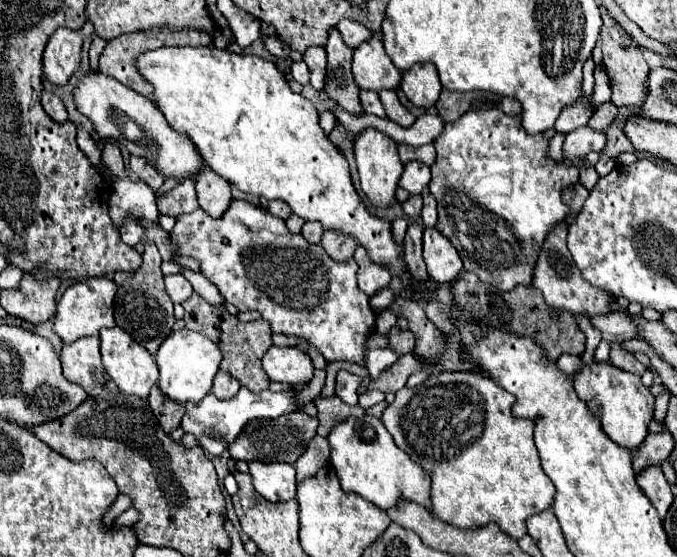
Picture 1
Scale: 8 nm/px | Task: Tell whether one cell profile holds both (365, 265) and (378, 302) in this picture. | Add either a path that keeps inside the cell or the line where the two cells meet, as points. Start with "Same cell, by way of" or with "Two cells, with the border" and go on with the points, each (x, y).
Two cells, with the border (369, 298), (373, 297), (376, 293), (378, 293), (380, 289), (387, 288)

